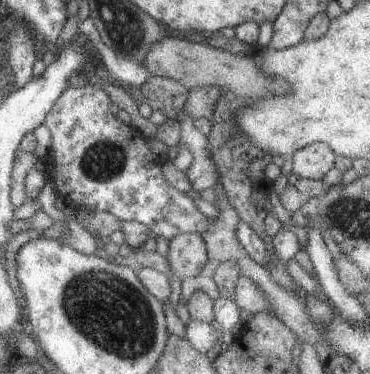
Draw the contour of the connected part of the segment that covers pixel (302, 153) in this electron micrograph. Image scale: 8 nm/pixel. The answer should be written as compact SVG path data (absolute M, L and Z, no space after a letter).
M312 142L291 155L292 172L298 178L319 180L334 166L336 154L322 142Z

